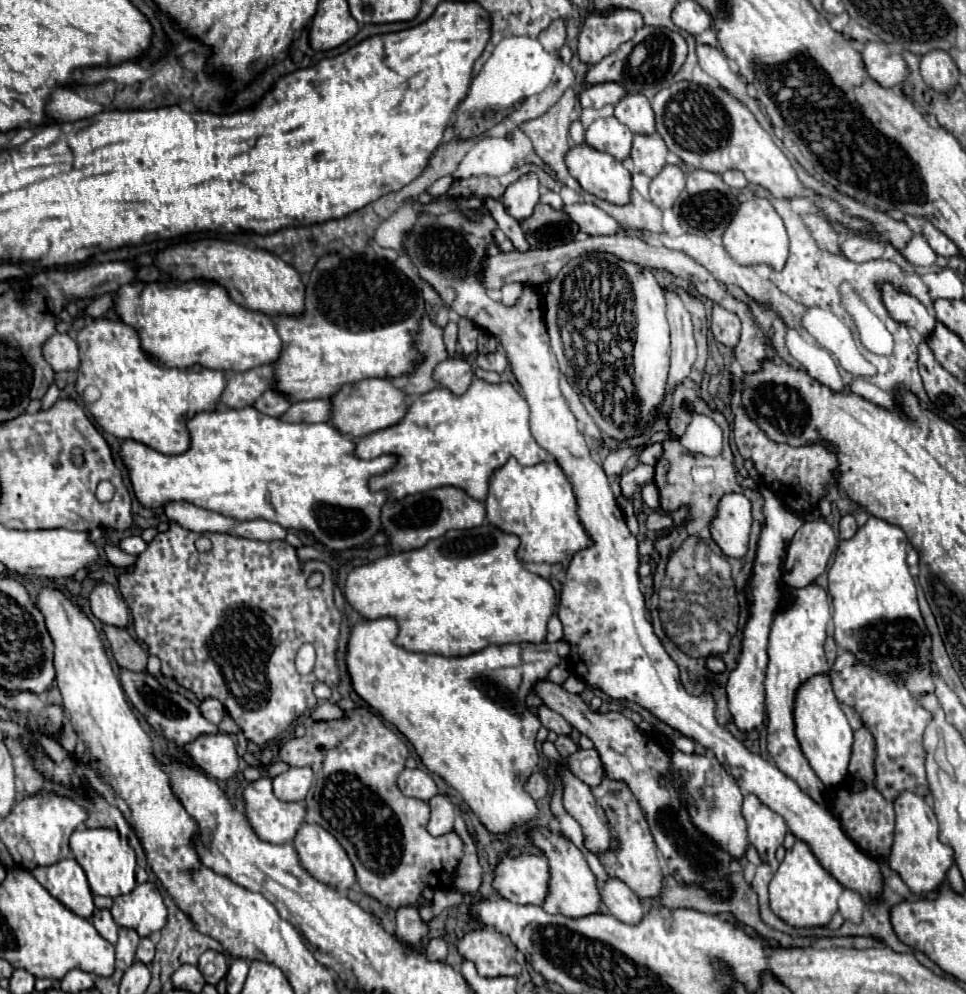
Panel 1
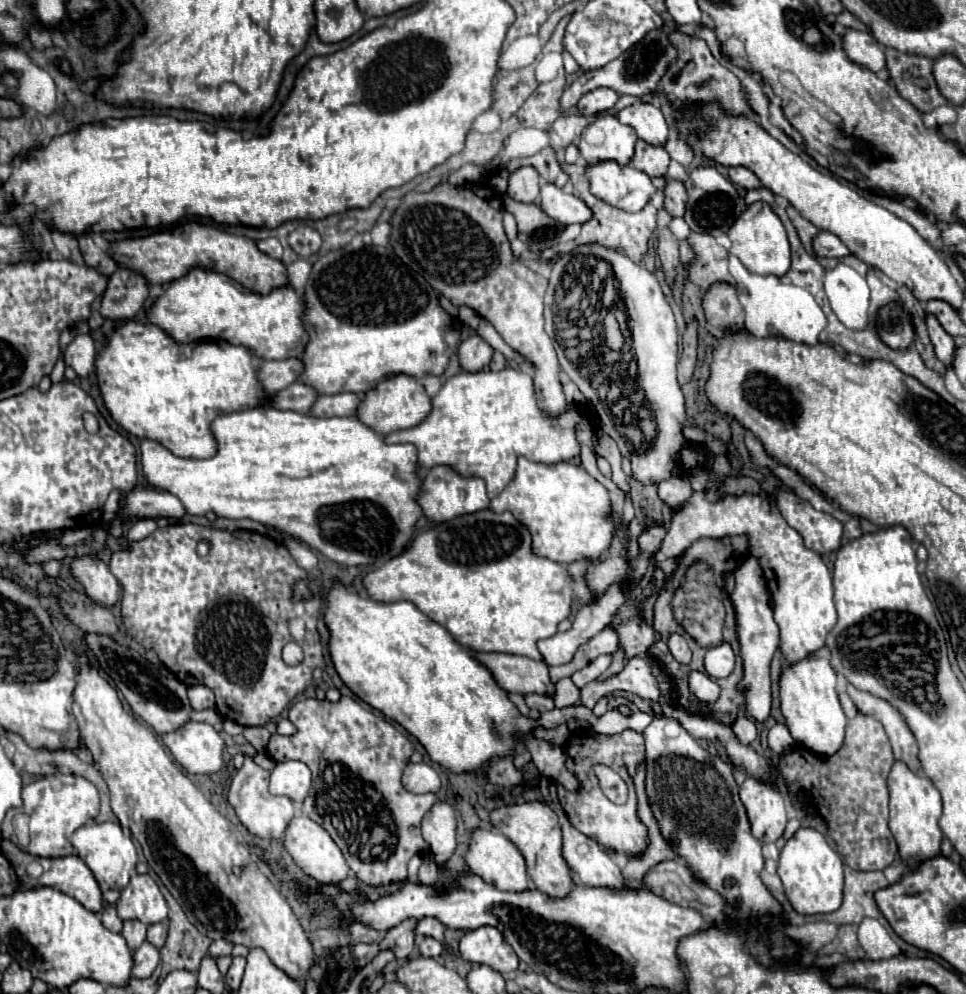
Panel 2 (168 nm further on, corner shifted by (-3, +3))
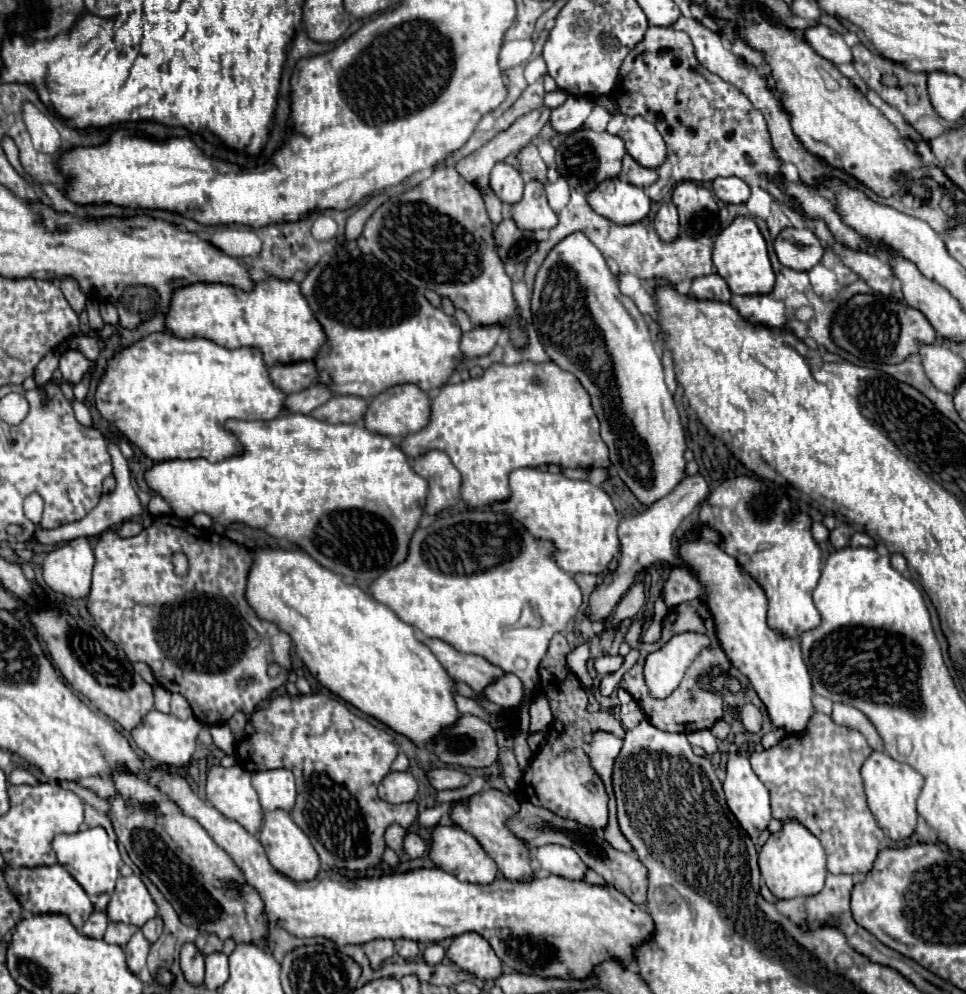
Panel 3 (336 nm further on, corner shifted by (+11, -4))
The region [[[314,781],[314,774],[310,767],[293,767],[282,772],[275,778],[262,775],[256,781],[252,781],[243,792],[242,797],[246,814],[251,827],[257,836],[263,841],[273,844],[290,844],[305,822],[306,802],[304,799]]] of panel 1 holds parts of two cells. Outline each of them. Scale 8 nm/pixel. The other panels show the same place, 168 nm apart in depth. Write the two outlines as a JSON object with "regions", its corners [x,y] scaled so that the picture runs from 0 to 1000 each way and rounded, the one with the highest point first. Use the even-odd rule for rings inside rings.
{"regions":[[[[303,772],[282,784],[285,802],[296,807],[315,806],[325,786],[321,772]]],[[[273,780],[255,792],[251,802],[255,811],[253,819],[269,844],[287,850],[303,847],[307,836],[316,827],[317,807],[296,807],[287,804],[283,798],[282,784]]]]}

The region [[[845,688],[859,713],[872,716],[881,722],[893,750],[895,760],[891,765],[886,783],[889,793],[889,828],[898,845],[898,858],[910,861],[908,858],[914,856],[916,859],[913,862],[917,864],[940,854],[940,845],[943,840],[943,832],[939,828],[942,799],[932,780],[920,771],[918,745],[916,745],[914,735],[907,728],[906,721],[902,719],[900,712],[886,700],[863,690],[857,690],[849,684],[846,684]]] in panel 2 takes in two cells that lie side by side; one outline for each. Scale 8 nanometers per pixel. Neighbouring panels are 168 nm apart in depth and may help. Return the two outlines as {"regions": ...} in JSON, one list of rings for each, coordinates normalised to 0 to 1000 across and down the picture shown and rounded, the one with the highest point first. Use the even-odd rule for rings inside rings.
{"regions":[[[[876,688],[876,695],[889,717],[903,720],[912,726],[919,744],[922,748],[925,764],[935,765],[941,770],[945,777],[953,774],[950,766],[950,749],[944,736],[939,732],[938,725],[923,708],[901,699],[893,694],[887,694],[884,690]]],[[[927,764],[918,781],[920,798],[920,833],[923,836],[930,854],[930,863],[942,866],[940,863],[948,863],[946,869],[952,868],[965,861],[973,859],[973,850],[976,845],[976,837],[972,833],[973,820],[975,820],[975,804],[965,785],[953,776],[945,777],[935,765]]]]}

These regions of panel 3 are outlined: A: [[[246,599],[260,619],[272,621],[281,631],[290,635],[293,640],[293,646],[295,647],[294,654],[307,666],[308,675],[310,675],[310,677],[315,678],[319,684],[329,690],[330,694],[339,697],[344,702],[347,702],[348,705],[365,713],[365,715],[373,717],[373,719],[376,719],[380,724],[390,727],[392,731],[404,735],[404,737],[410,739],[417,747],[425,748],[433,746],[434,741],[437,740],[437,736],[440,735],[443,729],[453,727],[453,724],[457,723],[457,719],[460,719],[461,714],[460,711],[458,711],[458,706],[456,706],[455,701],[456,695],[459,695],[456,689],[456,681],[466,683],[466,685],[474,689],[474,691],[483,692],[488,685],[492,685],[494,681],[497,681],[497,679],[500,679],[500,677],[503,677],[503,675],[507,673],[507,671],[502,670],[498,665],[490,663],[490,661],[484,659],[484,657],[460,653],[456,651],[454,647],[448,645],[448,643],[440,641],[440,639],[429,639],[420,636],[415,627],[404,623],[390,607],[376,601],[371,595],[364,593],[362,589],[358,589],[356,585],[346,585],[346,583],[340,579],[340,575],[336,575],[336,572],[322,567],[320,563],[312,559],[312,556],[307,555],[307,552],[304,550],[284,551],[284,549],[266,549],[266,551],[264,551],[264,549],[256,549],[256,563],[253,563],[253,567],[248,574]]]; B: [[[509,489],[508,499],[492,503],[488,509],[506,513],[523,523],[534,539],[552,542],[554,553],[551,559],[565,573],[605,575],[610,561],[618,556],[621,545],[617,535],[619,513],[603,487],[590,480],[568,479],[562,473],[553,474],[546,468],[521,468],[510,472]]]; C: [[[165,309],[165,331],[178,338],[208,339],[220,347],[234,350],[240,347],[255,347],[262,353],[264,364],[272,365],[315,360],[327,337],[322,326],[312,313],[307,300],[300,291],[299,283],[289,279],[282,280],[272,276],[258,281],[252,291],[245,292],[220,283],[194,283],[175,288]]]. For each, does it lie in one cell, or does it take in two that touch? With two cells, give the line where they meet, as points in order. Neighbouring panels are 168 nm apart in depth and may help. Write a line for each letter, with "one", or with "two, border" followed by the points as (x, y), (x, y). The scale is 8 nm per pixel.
A: two, border (423, 637), (423, 642), (441, 666), (456, 680)
B: one
C: one

